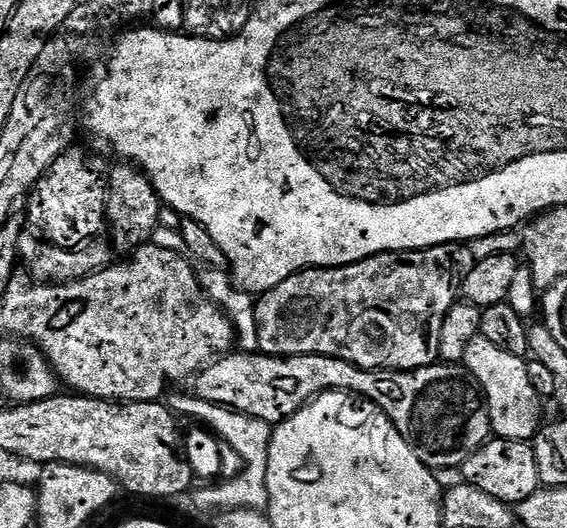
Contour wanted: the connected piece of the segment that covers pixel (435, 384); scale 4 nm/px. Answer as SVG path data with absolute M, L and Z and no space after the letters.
M233 351L205 366L195 378L196 396L276 427L322 393L347 393L375 403L430 469L459 468L490 440L493 428L481 385L461 363L422 369L360 369L327 355L269 357L260 351Z

